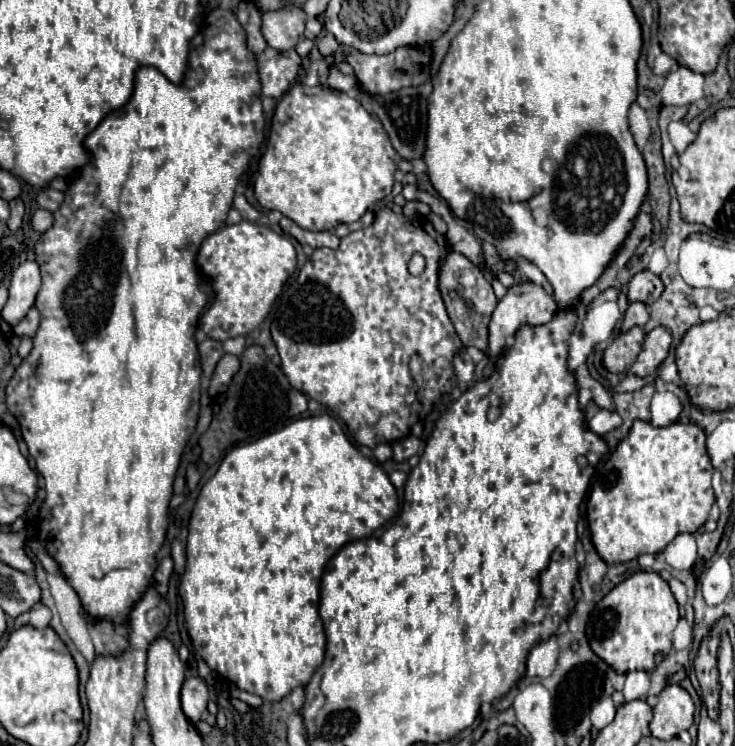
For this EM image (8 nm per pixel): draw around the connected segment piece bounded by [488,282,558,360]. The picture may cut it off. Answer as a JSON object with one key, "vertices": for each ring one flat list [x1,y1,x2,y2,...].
{"vertices":[[524,282,514,286,512,290,506,292,506,296,498,302,492,320,490,320,490,348,488,348,488,358,496,360,504,346,508,344,506,338,512,338,522,326,538,326,538,324,546,324,554,318,558,310,558,304,554,302,552,296,548,296,540,286,532,284,532,282]]}

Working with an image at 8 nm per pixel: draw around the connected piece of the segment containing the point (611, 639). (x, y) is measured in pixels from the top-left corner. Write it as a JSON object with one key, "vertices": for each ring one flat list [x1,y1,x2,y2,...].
{"vertices":[[636,572,606,594,588,620,590,648,618,674,628,670,654,670,656,662,672,648,672,632,678,624,678,602,668,582,658,572]]}

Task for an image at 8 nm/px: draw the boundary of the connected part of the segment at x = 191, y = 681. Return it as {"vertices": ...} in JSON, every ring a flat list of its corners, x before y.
{"vertices":[[188,678,182,686,182,710,192,724,196,724,206,710,208,688,200,678]]}

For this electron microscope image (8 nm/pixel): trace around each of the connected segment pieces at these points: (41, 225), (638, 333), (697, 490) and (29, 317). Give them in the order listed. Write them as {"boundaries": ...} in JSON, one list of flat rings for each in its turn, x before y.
{"boundaries":[[[40,208,40,210,34,212,34,216,32,216,32,228,34,228,36,232,46,232,48,228,52,228,52,224,54,224,52,212,48,212,48,210,44,210,44,208]],[[634,326,626,334,620,334,606,350,604,350,604,368,612,374,628,370,634,364,638,352,642,350,644,330]],[[636,420,630,428,630,434,618,444,604,464,600,478,594,478,588,496,588,528,600,558,608,564,630,562,640,554,662,552,682,532,696,532,708,520,710,508,714,504,712,472,714,468,706,454,706,434,700,426,692,422,676,422,656,428,650,422]],[[30,308,28,314,14,326,14,334,16,334,18,338,24,338,24,336,34,338,34,334,36,334,36,330,38,330,38,324,40,324,40,314,38,314,36,308]]]}

